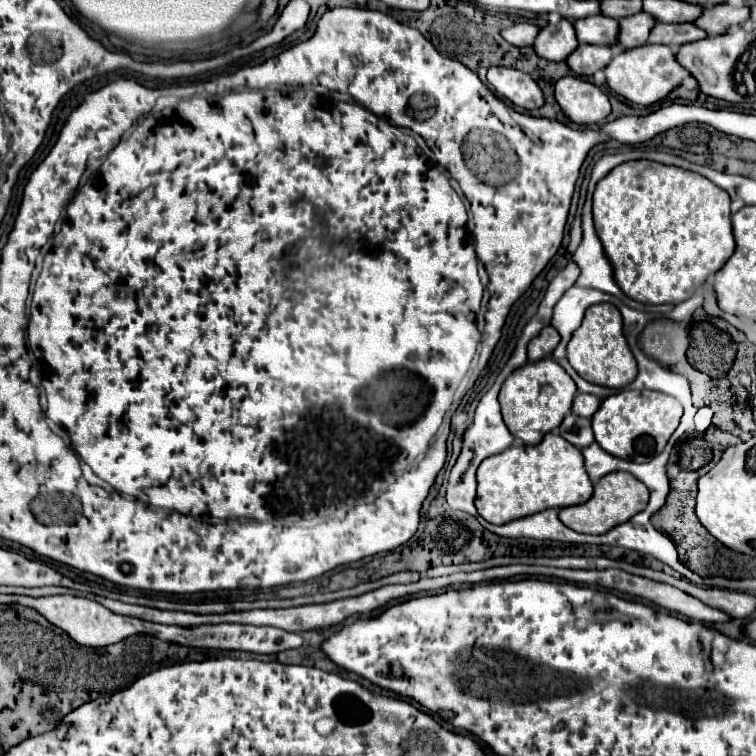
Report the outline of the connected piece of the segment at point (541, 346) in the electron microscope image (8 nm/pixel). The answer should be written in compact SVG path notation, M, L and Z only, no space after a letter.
M546 326L536 338L530 340L528 362L538 362L538 360L550 356L552 350L558 346L558 342L560 342L560 334L552 326Z

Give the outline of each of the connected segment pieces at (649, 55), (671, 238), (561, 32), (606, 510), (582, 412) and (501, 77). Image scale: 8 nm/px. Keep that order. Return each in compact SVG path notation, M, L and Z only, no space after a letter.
M644 44L632 50L624 50L620 54L616 54L610 64L604 68L608 86L624 96L626 100L640 104L640 106L650 106L662 98L668 96L668 92L672 88L676 88L684 78L690 76L690 72L686 72L674 58L674 52L670 46L662 46L662 44Z
M624 162L596 184L594 224L622 292L642 304L680 304L734 252L731 199L708 178L650 162Z
M562 18L556 26L548 24L542 28L534 42L534 52L548 62L564 62L572 50L576 50L578 40L570 20Z
M612 472L604 478L600 478L600 482L594 486L594 494L588 502L570 506L570 508L562 508L560 520L574 532L604 534L608 530L612 530L614 526L628 522L634 514L642 512L646 508L646 504L648 504L648 488L638 478L634 478L628 472Z
M576 394L572 412L582 418L592 418L592 414L598 410L598 406L600 406L600 398L596 398L592 394Z
M494 66L488 70L488 82L500 96L508 98L512 104L524 110L534 110L544 104L544 96L538 84L520 70Z

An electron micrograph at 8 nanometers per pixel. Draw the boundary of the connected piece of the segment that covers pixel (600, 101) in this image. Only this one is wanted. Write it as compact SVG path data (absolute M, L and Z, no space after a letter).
M576 76L560 78L554 96L562 112L578 126L596 124L612 112L608 96L594 84Z

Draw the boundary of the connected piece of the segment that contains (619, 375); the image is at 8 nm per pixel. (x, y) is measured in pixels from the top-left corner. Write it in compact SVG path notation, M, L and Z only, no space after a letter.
M594 304L568 342L568 362L586 380L606 388L624 388L636 378L636 360L624 338L622 316L614 304Z

